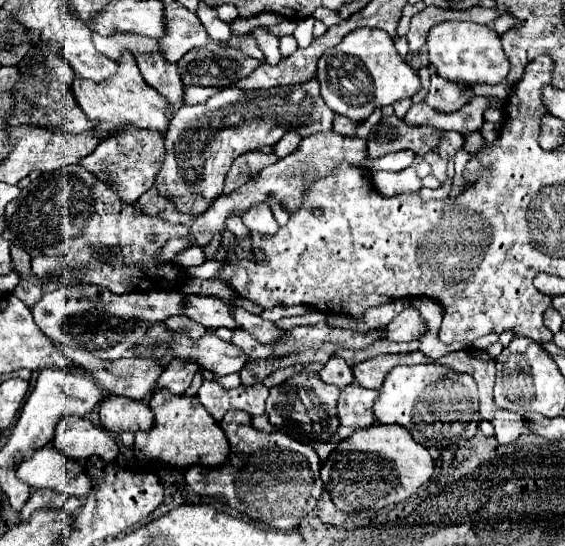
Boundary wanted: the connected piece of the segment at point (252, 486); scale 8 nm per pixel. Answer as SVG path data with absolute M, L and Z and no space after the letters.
M242 411L226 413L220 427L232 447L230 459L222 469L186 469L184 479L194 493L202 497L222 497L226 507L234 509L238 515L276 529L286 521L298 525L304 515L316 509L324 485L320 479L320 457L310 445L282 431L260 433L250 425L250 415Z

